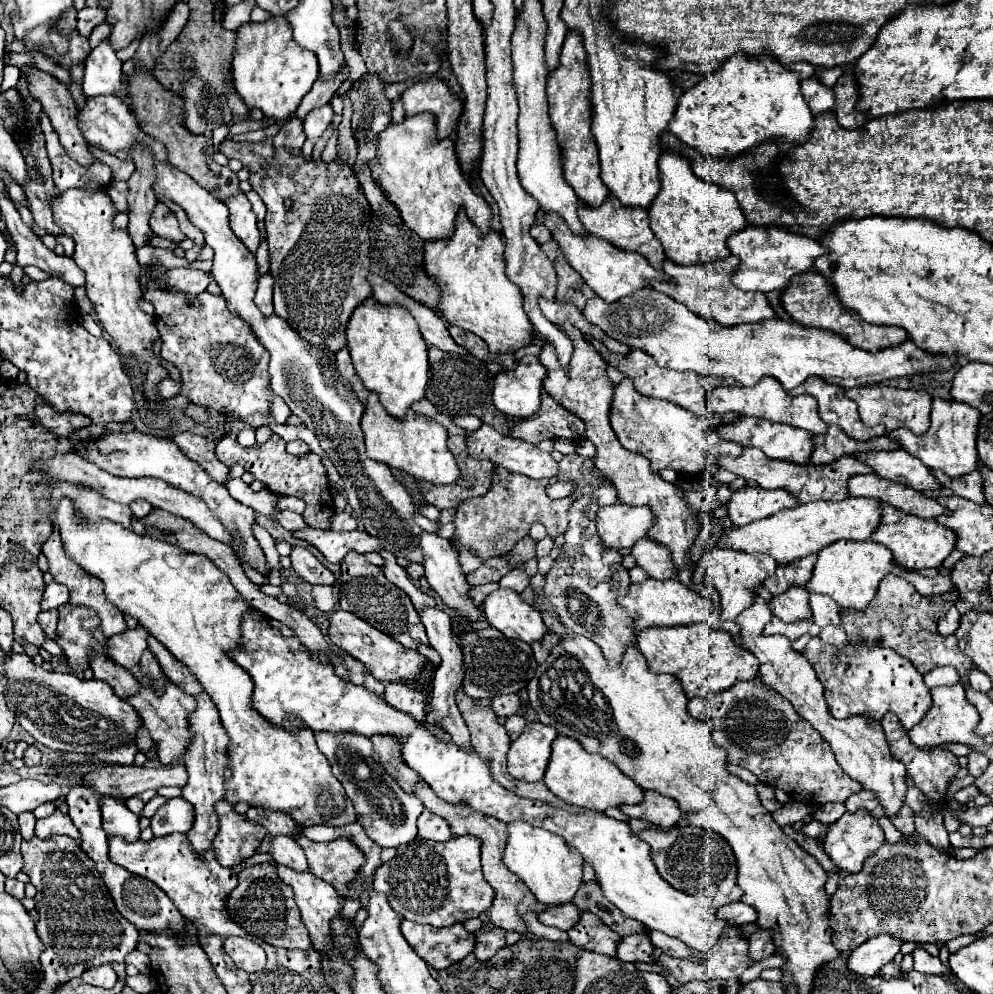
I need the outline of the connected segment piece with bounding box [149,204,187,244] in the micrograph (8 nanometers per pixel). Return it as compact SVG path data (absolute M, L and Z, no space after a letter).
M157 204L157 208L153 210L153 216L151 216L149 224L151 224L151 230L153 230L157 236L161 236L161 238L165 238L165 240L171 240L171 242L175 242L175 244L179 244L181 240L187 238L187 236L179 230L179 224L177 224L175 214L173 214L165 204Z

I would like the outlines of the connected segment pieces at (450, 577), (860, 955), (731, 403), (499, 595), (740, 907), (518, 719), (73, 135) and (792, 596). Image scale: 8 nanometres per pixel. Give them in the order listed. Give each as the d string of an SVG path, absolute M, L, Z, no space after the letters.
M423 532L421 534L421 550L423 550L423 568L425 568L425 578L431 584L431 588L443 598L443 602L451 608L455 608L463 618L467 618L469 622L477 622L483 616L483 610L479 606L475 606L469 598L467 598L467 590L471 588L465 580L465 574L461 572L459 566L459 554L453 552L453 546L449 544L449 540L437 536L437 534L429 534Z
M889 934L875 936L873 940L863 942L849 956L849 970L861 976L877 976L881 966L891 962L895 954L901 952L901 938L893 938Z
M765 378L753 388L745 388L745 386L743 388L737 388L737 386L715 388L713 392L709 392L707 402L709 402L711 410L719 416L723 416L727 412L737 412L743 416L755 416L755 418L765 418L771 422L781 422L781 424L789 424L795 428L803 428L811 434L825 434L827 432L827 424L819 418L819 412L817 412L817 400L809 394L793 398L773 378Z
M499 588L491 592L485 598L483 606L489 626L505 632L505 636L513 640L533 644L545 634L541 614L511 588Z
M735 902L735 904L727 904L727 906L719 908L717 916L721 920L725 920L729 926L739 926L743 922L757 920L757 912L751 906L743 904L743 902Z
M513 714L513 716L509 716L509 718L507 718L505 728L507 728L507 732L509 732L511 740L515 740L515 738L523 732L523 728L525 728L525 718L523 718L523 716L519 716L519 714Z
M27 64L27 66L21 68L21 76L23 76L23 78L27 80L27 84L29 84L29 94L41 104L43 112L49 116L49 120L51 120L51 124L53 124L53 130L59 134L59 140L61 140L63 148L67 150L67 154L69 154L73 160L77 160L81 166L91 166L97 158L91 154L89 144L87 144L87 140L83 138L83 132L81 132L81 128L79 128L79 120L77 120L79 110L77 110L77 104L75 104L75 100L73 100L73 96L71 96L71 92L69 92L69 88L67 88L65 84L61 84L55 76L47 74L47 72L39 70L37 66L31 66L31 64Z
M793 586L787 592L773 596L769 600L769 608L771 608L773 616L781 618L783 622L795 622L801 618L811 618L809 592L803 586Z

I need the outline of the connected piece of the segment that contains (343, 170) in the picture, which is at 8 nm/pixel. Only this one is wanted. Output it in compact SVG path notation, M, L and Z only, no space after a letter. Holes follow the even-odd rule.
M271 138L267 140L261 140L257 142L257 148L245 148L245 144L241 142L233 142L233 140L223 140L219 150L227 156L227 158L237 158L243 162L243 166L249 168L251 176L249 176L249 182L253 186L253 190L261 196L261 200L265 202L267 206L267 216L265 216L265 230L267 230L267 242L269 242L269 262L271 262L271 276L275 280L273 284L273 306L275 306L275 314L283 320L289 322L289 326L309 344L309 346L323 346L327 348L331 354L339 352L341 348L347 346L347 338L345 338L345 328L347 328L347 322L353 314L353 310L363 304L369 296L371 296L371 288L369 288L369 282L367 282L367 274L369 274L369 234L367 234L367 224L369 224L369 204L365 200L365 196L361 194L359 190L359 182L353 174L353 170L347 166L347 164L341 164L339 160L333 160L331 164L323 164L319 160L305 160L303 154L299 150L285 150L285 148L273 148L271 146ZM257 156L265 156L265 160L269 160L269 164L273 164L273 172L261 172L261 168L257 168ZM285 198L291 198L293 200L293 206L287 210L283 200Z

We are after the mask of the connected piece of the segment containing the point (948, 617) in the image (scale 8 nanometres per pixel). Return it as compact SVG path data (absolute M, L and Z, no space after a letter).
M951 606L937 622L937 630L941 636L951 636L957 628L959 628L959 620L961 620L961 614L955 606Z

